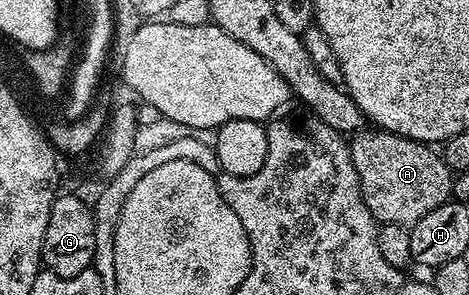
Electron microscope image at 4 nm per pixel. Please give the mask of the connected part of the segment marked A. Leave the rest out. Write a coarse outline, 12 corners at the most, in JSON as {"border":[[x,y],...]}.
{"border":[[364,129],[349,146],[376,224],[410,229],[452,198],[428,144]]}

